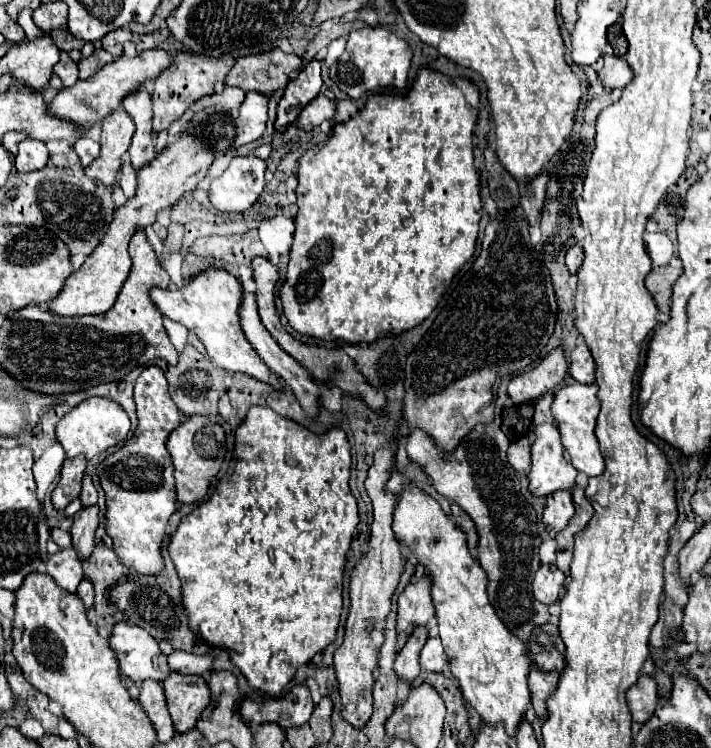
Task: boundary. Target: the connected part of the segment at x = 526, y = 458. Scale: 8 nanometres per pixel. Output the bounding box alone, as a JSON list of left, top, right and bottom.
[507,435,531,472]

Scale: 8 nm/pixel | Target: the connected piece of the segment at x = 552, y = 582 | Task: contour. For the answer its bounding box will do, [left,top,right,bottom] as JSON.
[533,564,565,604]

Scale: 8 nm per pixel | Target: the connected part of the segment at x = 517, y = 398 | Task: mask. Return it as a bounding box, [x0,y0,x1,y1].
[509,346,569,404]

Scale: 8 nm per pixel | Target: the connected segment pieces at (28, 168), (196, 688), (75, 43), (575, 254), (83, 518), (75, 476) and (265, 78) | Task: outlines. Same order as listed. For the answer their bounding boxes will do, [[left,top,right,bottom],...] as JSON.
[[15,138,49,172],[163,674,209,732],[51,28,83,52],[567,244,583,274],[71,508,97,560],[51,456,87,510],[225,48,303,92]]

